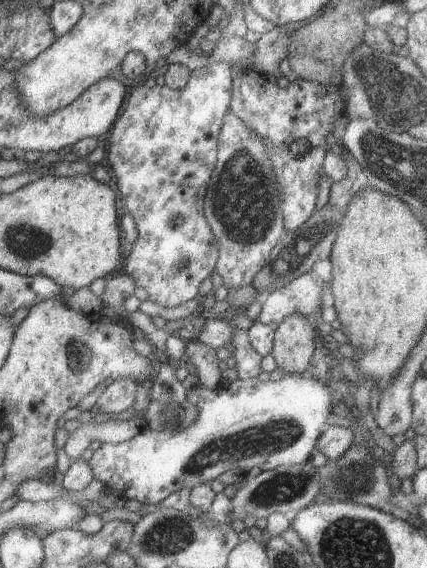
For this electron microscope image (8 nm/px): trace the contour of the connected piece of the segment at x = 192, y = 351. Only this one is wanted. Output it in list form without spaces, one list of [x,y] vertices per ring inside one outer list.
[[[199,339],[186,342],[186,357],[197,368],[202,385],[217,388],[225,382],[220,369],[221,360],[216,355],[216,348],[211,348]]]

